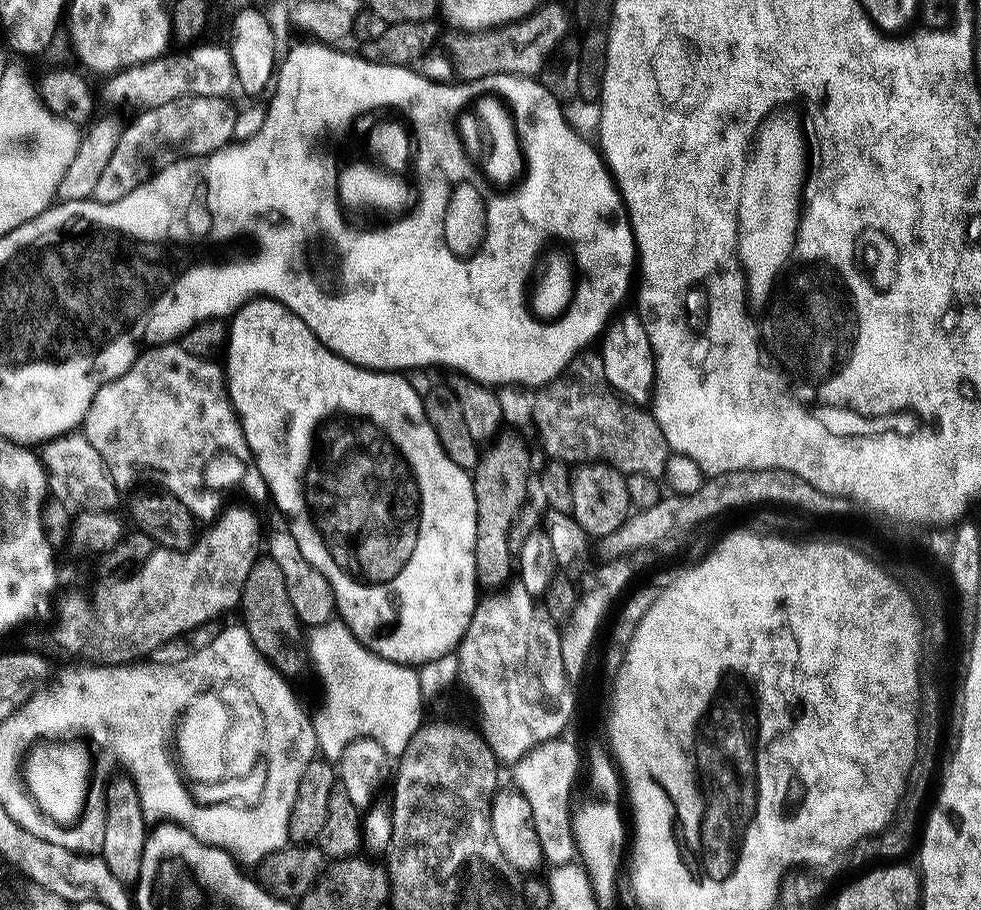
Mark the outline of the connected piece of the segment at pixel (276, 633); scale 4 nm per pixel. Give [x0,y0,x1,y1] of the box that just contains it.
[238,558,306,678]

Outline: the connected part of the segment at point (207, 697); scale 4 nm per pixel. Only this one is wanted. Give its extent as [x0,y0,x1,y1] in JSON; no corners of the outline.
[174,691,231,784]

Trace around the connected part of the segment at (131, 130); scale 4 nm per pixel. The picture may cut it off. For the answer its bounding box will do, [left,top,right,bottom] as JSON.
[92,96,238,204]

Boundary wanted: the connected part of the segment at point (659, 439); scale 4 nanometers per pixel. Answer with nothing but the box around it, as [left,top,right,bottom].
[532,350,670,477]

